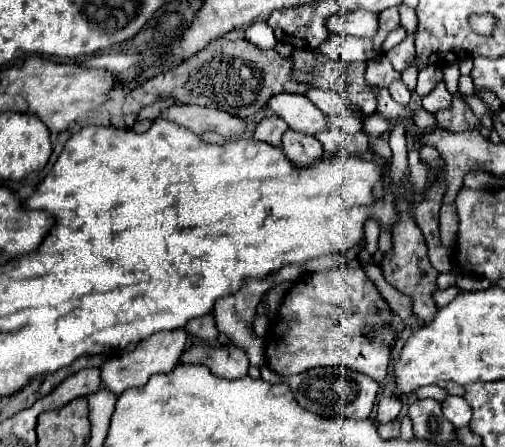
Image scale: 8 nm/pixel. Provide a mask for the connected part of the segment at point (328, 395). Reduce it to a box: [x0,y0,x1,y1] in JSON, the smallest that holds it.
[262,366,378,420]

